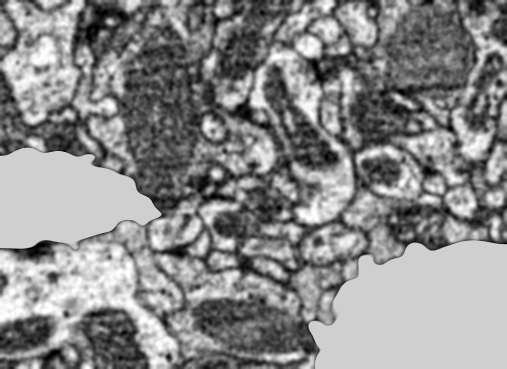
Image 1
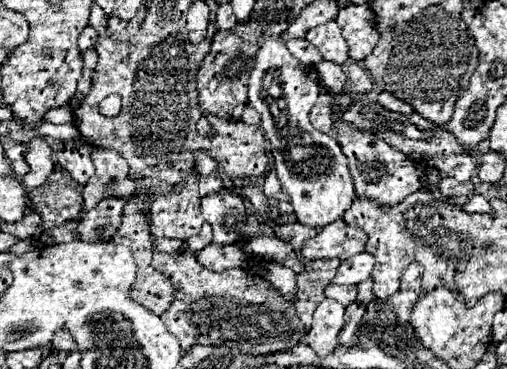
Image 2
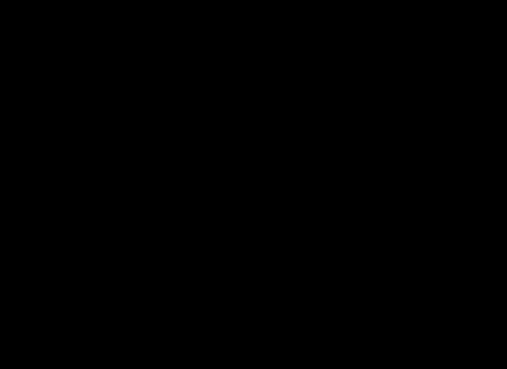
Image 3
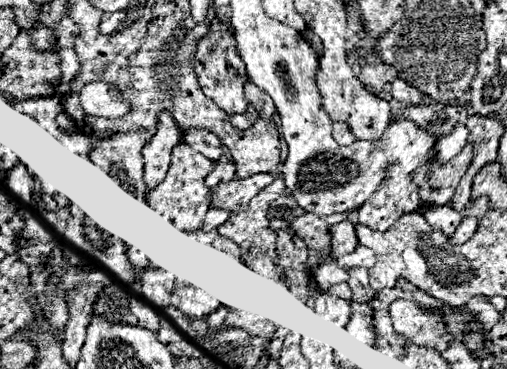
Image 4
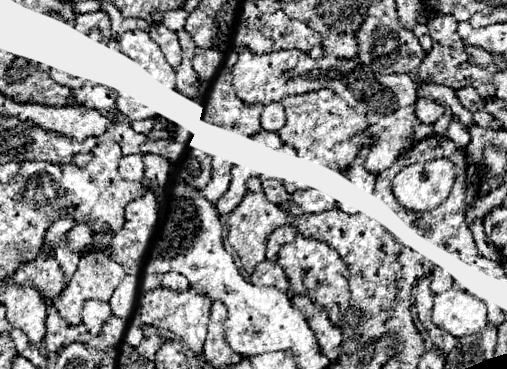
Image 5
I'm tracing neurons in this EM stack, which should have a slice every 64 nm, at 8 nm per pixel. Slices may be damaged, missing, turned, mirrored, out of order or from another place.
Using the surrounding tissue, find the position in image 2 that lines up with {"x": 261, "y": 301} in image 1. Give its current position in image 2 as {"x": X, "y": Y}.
{"x": 260, "y": 298}

